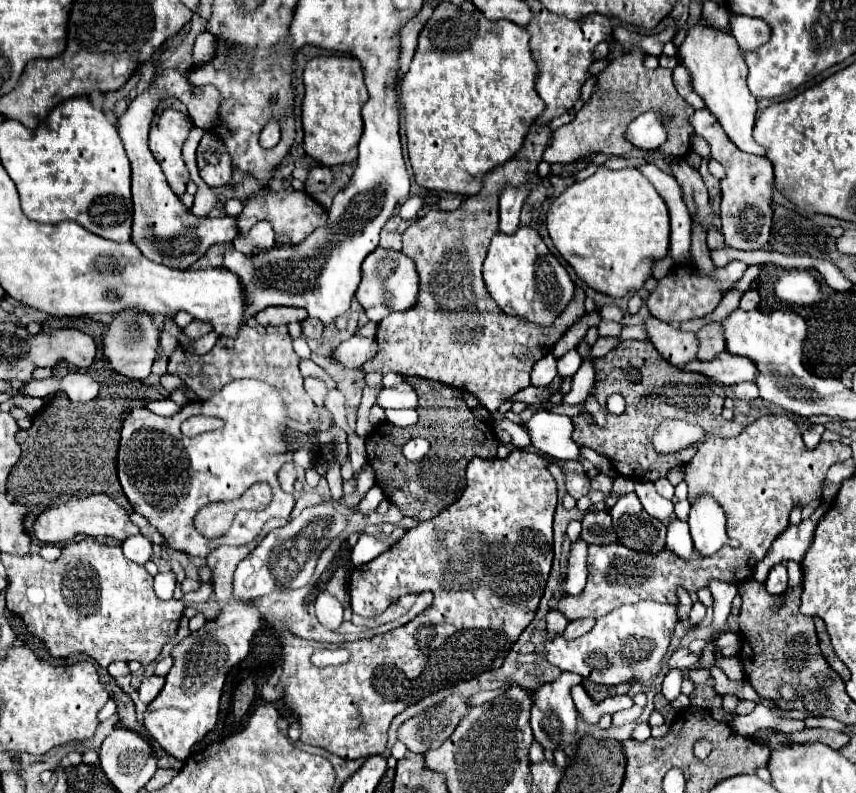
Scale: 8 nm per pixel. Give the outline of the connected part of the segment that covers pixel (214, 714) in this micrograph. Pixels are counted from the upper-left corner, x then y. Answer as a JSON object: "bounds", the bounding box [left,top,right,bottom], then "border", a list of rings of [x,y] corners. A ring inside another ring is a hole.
{"bounds":[144,518,286,760],"border":[[[272,518],[264,524],[262,534],[246,546],[222,546],[218,550],[212,550],[206,558],[208,566],[212,568],[212,584],[216,584],[216,600],[220,606],[220,616],[212,620],[210,624],[216,628],[214,632],[208,632],[208,624],[198,632],[188,636],[184,642],[174,646],[174,666],[170,674],[166,676],[166,684],[162,692],[148,704],[144,712],[144,728],[150,732],[150,736],[174,758],[186,760],[190,754],[190,748],[200,742],[218,720],[218,706],[222,696],[222,686],[226,680],[226,672],[244,660],[250,650],[250,640],[254,632],[260,628],[260,612],[250,602],[240,602],[232,598],[232,574],[242,558],[258,546],[258,542],[274,528],[284,526],[286,520]],[[224,666],[224,668],[222,668]]]}

